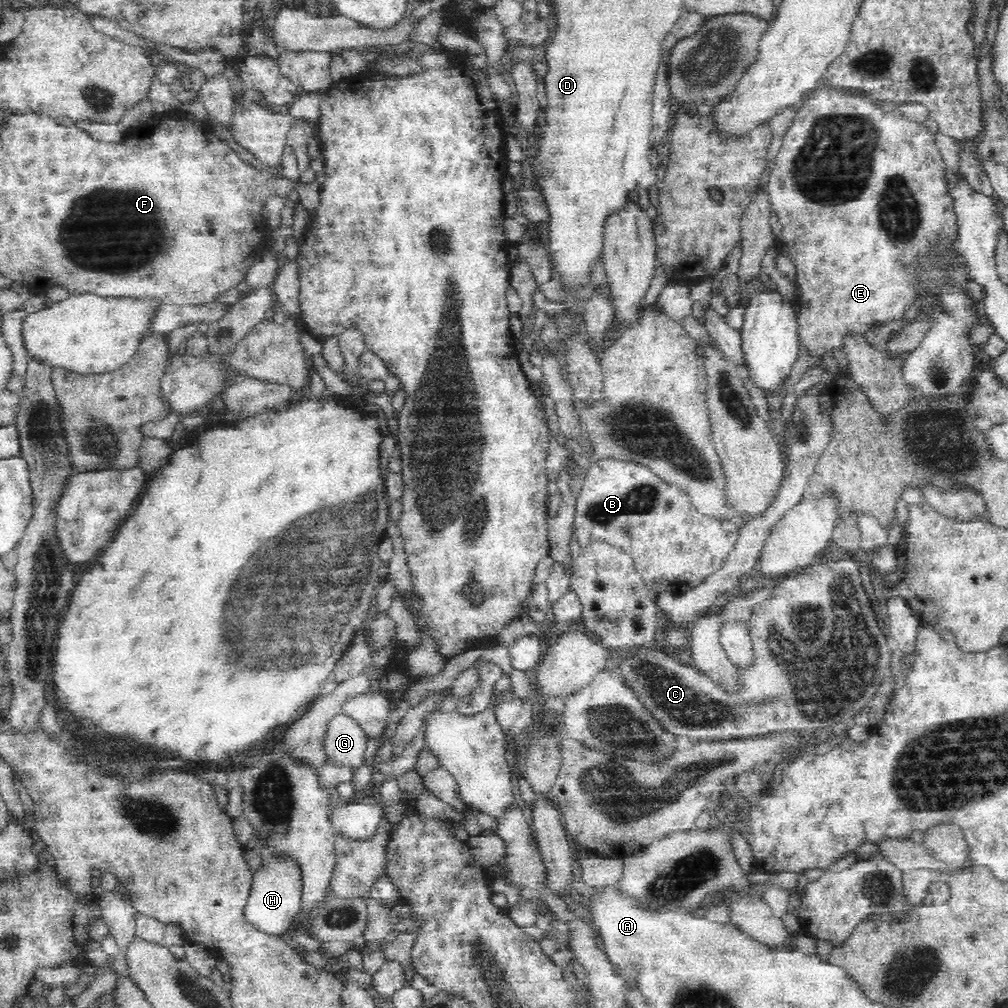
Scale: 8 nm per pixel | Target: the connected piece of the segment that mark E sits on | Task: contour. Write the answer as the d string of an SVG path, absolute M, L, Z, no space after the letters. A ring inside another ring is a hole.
M817 86L812 90L810 98L803 100L796 107L792 126L786 130L782 139L783 143L774 158L772 172L769 172L768 180L771 212L778 215L780 224L782 224L782 232L776 238L776 244L779 252L782 252L794 263L794 268L797 271L796 280L801 292L796 299L800 348L806 350L806 354L810 354L810 358L822 358L822 356L830 354L832 350L841 348L841 344L848 334L863 334L865 336L866 332L880 324L903 318L908 306L914 302L914 292L908 286L908 272L914 264L914 258L918 252L935 244L934 238L936 236L949 236L950 240L958 236L956 212L953 208L952 197L948 195L946 188L946 166L936 146L931 125L908 120L897 110L883 110L875 100L867 96L847 93L833 87Z

